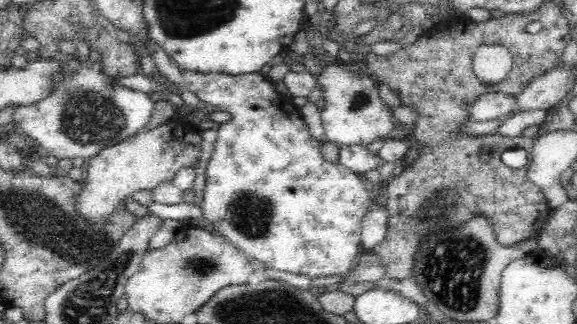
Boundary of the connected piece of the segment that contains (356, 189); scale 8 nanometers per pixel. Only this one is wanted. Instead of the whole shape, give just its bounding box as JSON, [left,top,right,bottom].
[149,40,373,279]

